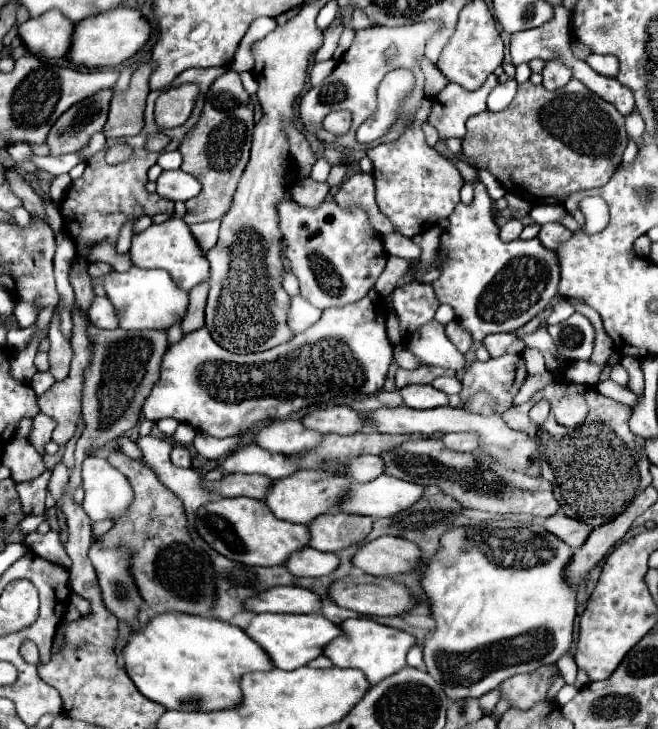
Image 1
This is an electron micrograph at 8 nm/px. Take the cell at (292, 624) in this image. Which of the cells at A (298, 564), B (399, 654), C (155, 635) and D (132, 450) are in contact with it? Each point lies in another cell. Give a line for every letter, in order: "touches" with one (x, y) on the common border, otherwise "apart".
A: apart
B: touches (335, 639)
C: touches (260, 646)
D: apart

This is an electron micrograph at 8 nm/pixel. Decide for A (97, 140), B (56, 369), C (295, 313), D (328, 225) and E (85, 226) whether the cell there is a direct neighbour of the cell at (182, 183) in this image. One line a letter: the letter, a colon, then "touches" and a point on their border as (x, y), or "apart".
A: apart
B: apart
C: apart
D: apart
E: touches (165, 197)

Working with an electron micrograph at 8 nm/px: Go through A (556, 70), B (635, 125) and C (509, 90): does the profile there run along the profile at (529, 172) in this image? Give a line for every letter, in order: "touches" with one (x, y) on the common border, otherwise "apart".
A: touches (555, 89)
B: touches (625, 128)
C: touches (508, 105)

